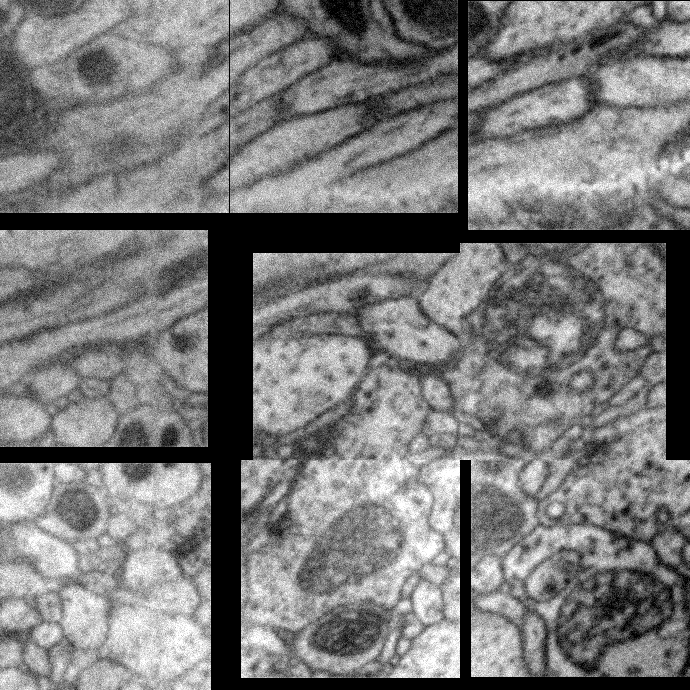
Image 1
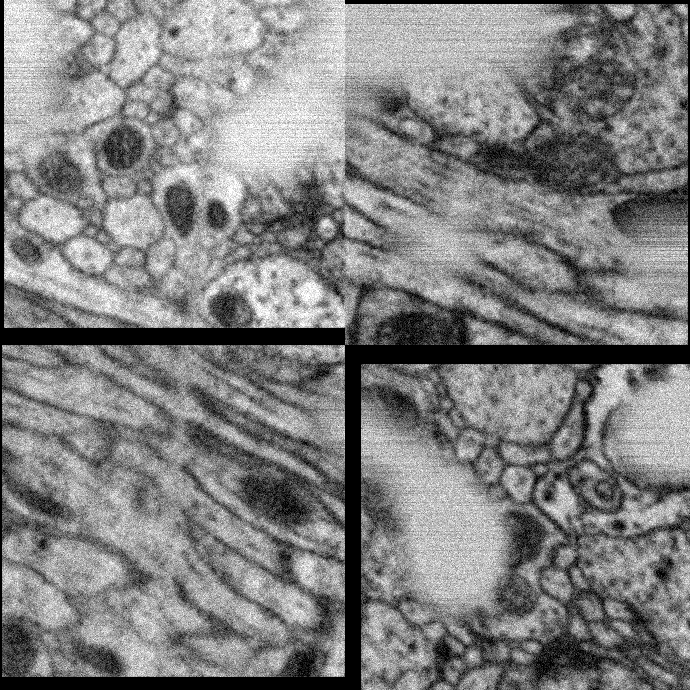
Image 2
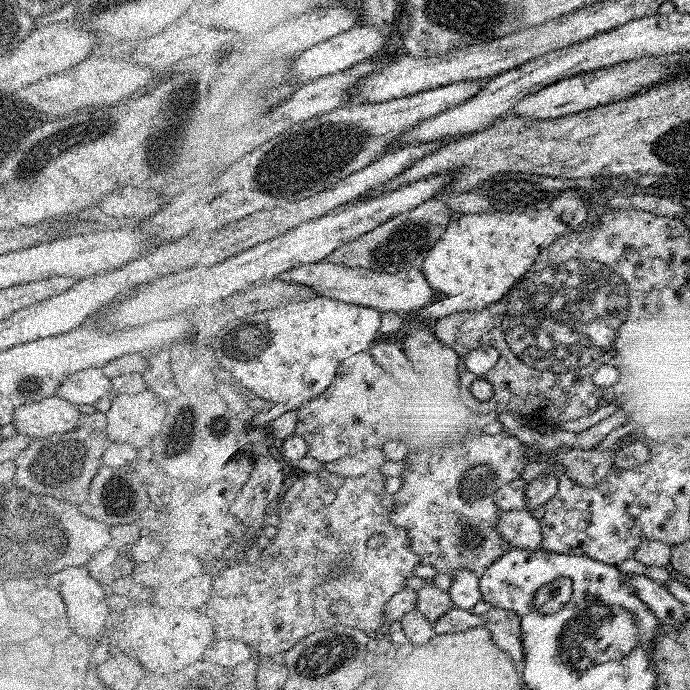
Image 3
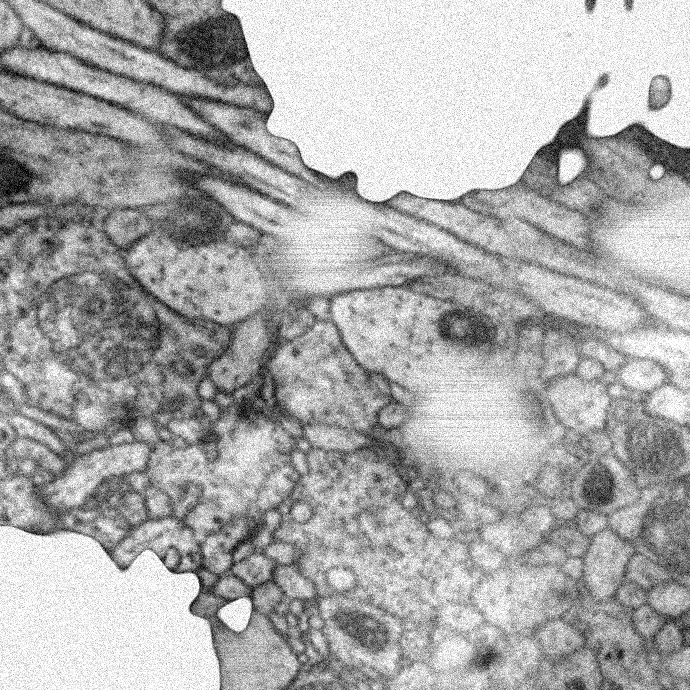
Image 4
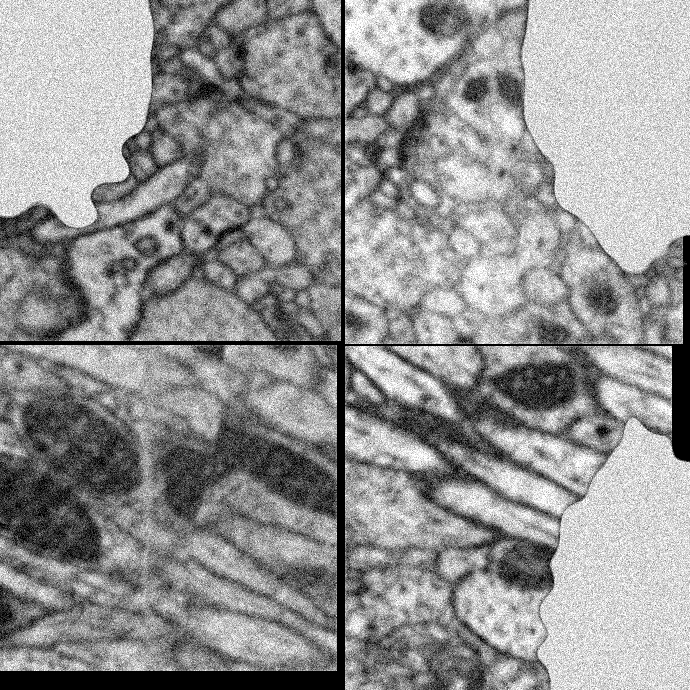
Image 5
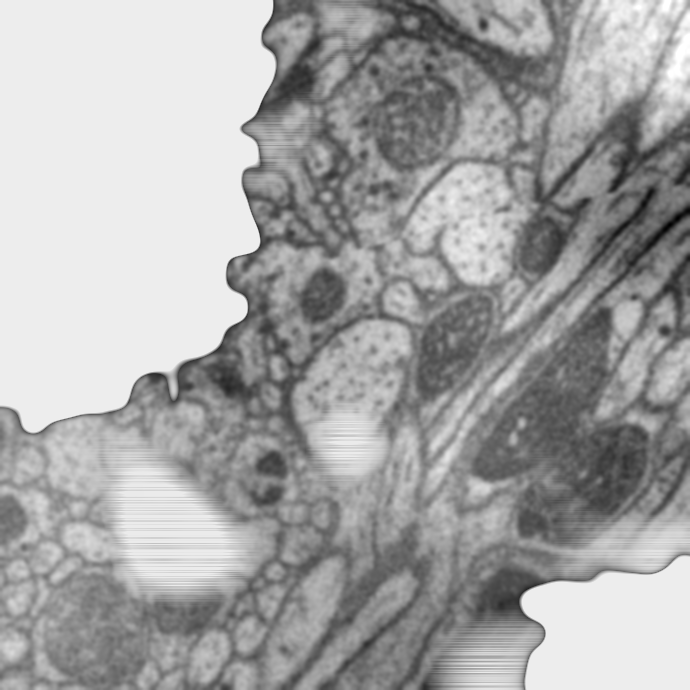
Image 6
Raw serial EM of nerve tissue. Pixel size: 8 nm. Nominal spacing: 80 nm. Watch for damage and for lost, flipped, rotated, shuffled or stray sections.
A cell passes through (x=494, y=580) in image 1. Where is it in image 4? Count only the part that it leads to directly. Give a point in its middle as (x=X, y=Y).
(x=216, y=550)

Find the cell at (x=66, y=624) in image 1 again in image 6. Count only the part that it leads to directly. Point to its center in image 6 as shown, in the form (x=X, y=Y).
(x=95, y=546)

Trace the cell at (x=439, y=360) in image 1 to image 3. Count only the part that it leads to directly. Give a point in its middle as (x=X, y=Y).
(x=403, y=293)

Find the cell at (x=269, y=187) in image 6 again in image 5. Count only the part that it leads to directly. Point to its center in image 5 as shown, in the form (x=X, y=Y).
(x=169, y=182)

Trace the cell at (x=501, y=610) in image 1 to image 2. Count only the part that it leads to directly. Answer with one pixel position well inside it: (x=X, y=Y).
(x=526, y=455)

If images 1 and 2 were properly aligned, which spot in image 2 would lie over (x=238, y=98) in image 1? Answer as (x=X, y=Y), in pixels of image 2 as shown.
(x=213, y=549)

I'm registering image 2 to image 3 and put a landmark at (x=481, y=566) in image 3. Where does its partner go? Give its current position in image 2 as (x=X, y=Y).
(x=530, y=512)

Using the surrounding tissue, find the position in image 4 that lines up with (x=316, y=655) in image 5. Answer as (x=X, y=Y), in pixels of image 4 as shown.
(x=675, y=328)

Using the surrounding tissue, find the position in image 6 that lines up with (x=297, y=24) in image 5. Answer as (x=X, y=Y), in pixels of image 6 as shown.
(x=367, y=299)

